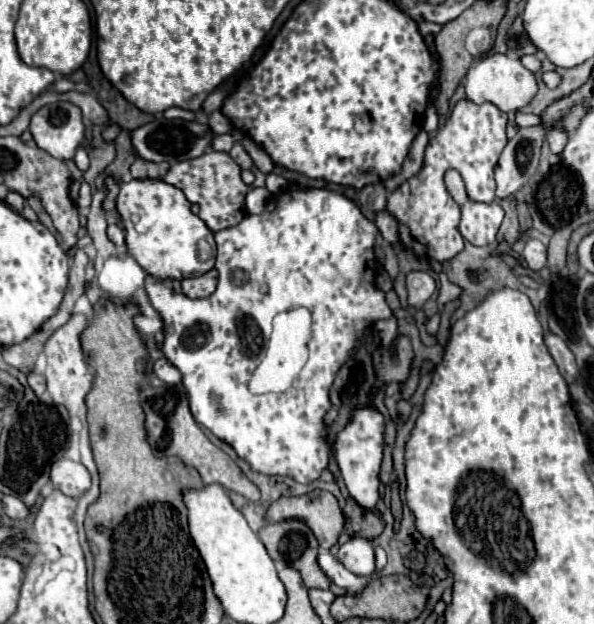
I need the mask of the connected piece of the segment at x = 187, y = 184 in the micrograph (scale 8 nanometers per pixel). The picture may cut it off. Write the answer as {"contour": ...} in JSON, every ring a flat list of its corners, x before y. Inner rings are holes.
{"contour":[[209,148,205,156,185,160,181,164,173,164,169,172,161,176,159,180,179,188,191,204,197,204,199,206,197,216,207,224,211,232,219,232,219,230,237,226,247,214,245,196,249,192,249,186,241,180,239,164,227,152,217,152]]}

